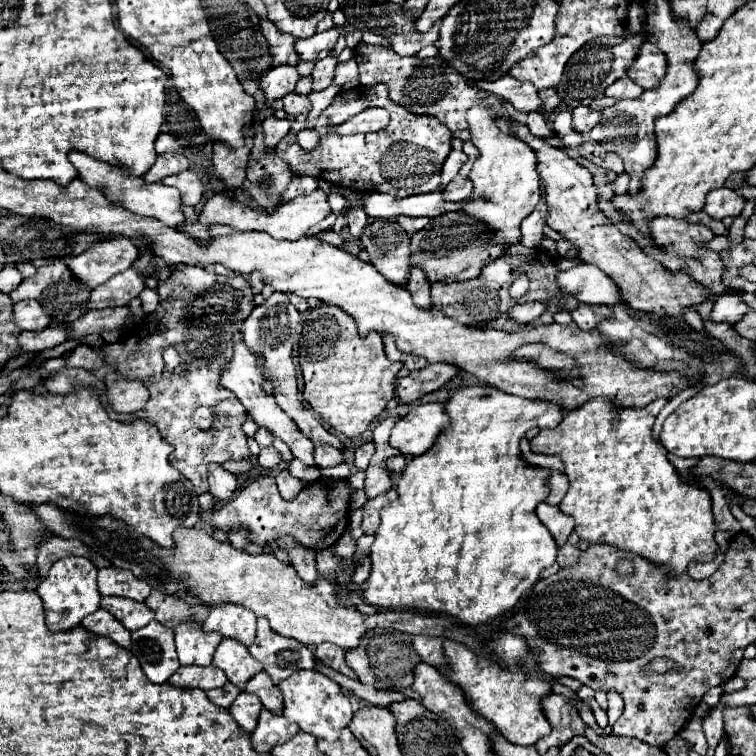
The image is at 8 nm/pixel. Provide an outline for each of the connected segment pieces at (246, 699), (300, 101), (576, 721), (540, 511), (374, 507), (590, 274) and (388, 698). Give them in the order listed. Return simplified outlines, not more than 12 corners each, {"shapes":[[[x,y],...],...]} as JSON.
{"shapes":[[[240,693],[230,705],[236,723],[254,731],[262,703],[252,693]],[[290,93],[282,97],[288,115],[308,113],[310,99]],[[552,693],[542,709],[552,733],[536,743],[538,755],[584,733],[582,719],[562,695]],[[540,503],[536,515],[562,547],[574,529],[574,519],[556,505]],[[394,489],[370,499],[364,507],[362,529],[374,535],[380,525],[380,509],[398,499]],[[596,265],[556,275],[562,291],[588,305],[624,305],[616,283]],[[316,661],[316,671],[332,677],[358,699],[382,705],[404,699],[396,691],[378,691]]]}

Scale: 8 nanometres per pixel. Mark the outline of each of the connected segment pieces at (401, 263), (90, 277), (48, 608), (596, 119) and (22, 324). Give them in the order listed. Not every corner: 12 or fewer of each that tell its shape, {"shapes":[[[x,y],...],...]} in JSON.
{"shapes":[[[392,219],[364,227],[370,263],[408,287],[410,237]],[[126,237],[94,241],[70,257],[88,287],[124,273],[140,259]],[[58,559],[38,585],[46,625],[66,631],[100,607],[96,565]],[[576,107],[572,125],[586,133],[602,119],[602,111]],[[34,299],[14,303],[14,323],[44,331],[52,319]]]}

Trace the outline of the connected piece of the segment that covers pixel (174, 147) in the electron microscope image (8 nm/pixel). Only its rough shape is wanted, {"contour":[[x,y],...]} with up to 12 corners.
{"contour":[[168,133],[156,139],[156,153],[180,151],[182,143]]}

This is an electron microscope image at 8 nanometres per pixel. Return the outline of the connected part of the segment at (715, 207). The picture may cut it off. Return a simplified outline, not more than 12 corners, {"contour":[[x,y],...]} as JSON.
{"contour":[[728,187],[706,195],[704,211],[714,219],[740,215],[744,197]]}

